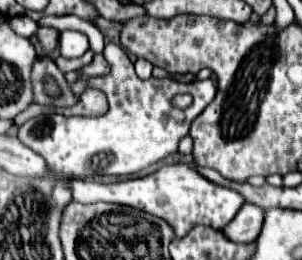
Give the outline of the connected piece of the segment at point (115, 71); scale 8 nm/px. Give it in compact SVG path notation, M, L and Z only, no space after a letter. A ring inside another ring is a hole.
M110 44L110 74L88 78L87 87L102 90L108 98L108 112L98 116L98 118L86 118L86 116L38 116L28 120L24 126L20 126L18 136L20 142L26 144L28 148L32 148L34 152L42 154L46 164L62 174L64 178L90 178L94 174L106 174L106 176L128 176L128 174L136 174L160 160L164 160L170 154L178 152L178 144L180 140L188 134L192 120L214 100L216 94L216 86L214 82L208 80L198 80L192 84L182 84L182 82L174 82L170 78L148 78L148 80L140 80L134 72L134 64L130 62L130 58L126 56L126 52L122 50L122 46L118 44ZM188 92L194 96L194 104L186 110L176 110L172 106L172 96L174 94L182 94Z

